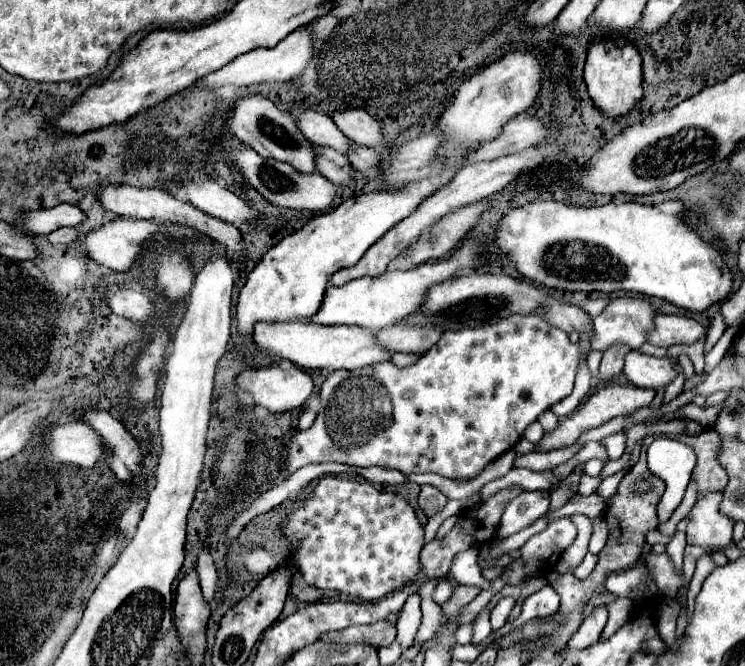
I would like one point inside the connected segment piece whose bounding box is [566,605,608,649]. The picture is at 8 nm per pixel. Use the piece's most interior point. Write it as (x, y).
(588, 633)

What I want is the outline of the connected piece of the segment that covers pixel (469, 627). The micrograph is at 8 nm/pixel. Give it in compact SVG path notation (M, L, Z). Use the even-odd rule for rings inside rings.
M473 622L470 624L461 625L456 632L456 641L458 644L469 644L473 634Z

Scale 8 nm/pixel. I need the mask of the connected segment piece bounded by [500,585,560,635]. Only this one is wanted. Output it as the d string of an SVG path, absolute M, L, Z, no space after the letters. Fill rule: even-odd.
M544 585L540 591L536 591L534 595L530 595L524 605L522 605L522 613L520 617L516 617L510 625L506 623L500 631L502 635L510 633L512 629L516 629L518 625L530 621L530 619L536 619L536 617L546 617L546 615L552 615L556 613L560 607L560 595L550 587L550 585Z

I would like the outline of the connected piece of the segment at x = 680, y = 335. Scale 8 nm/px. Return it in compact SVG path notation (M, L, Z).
M656 315L654 329L646 333L646 341L660 347L670 347L676 343L694 343L706 335L706 327L698 321L680 315Z

